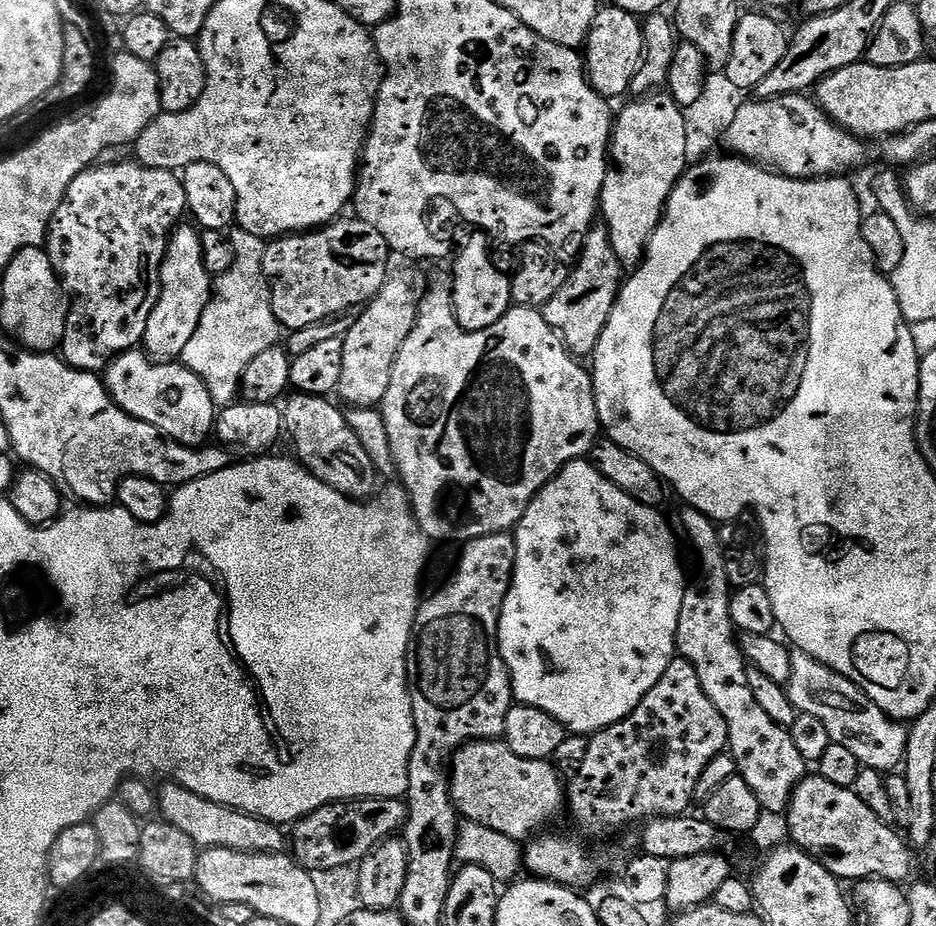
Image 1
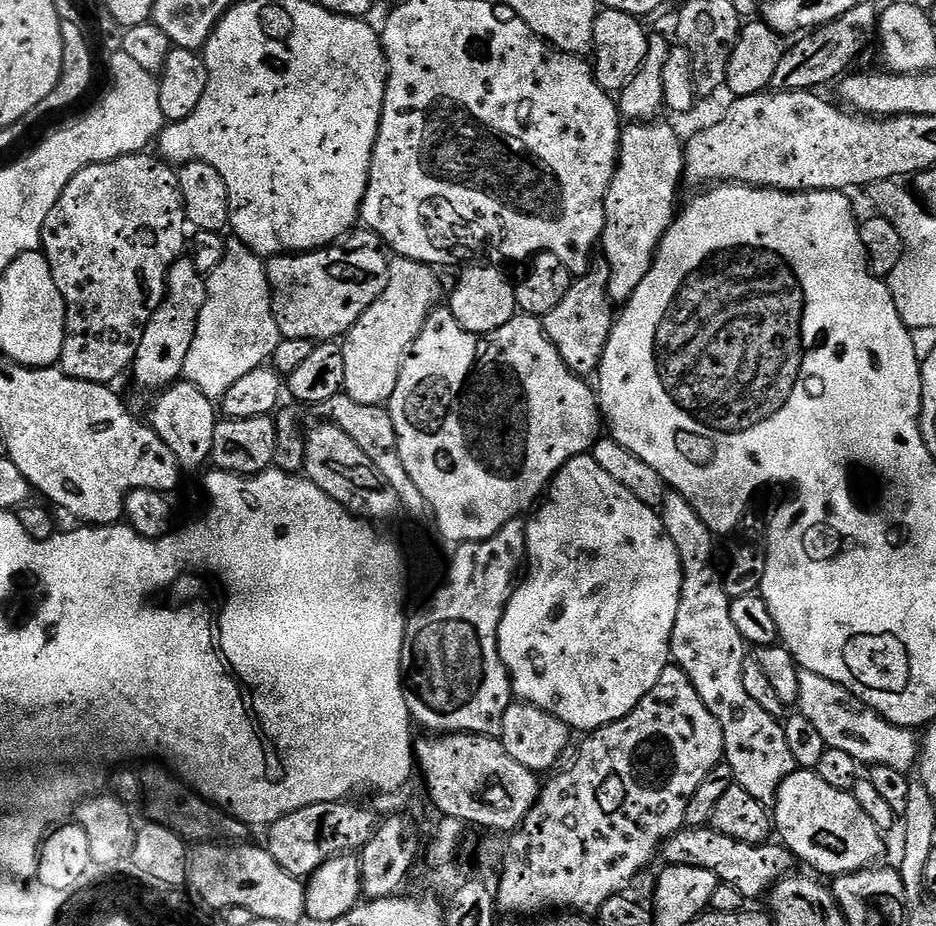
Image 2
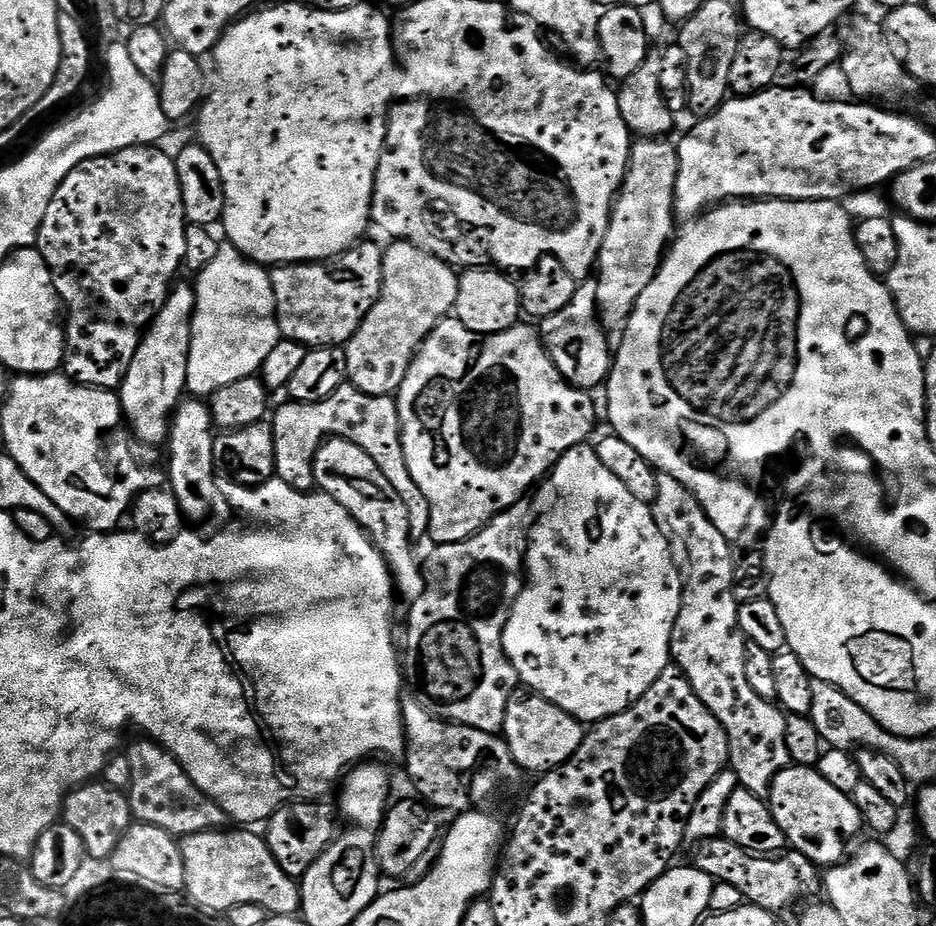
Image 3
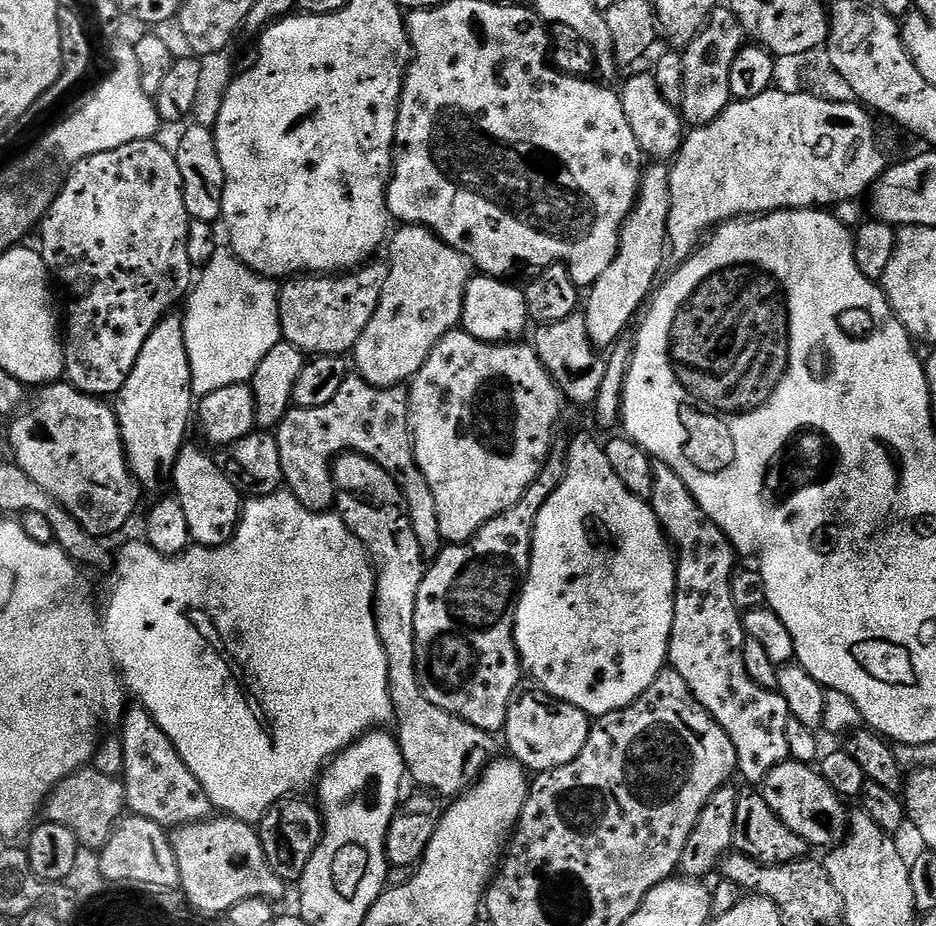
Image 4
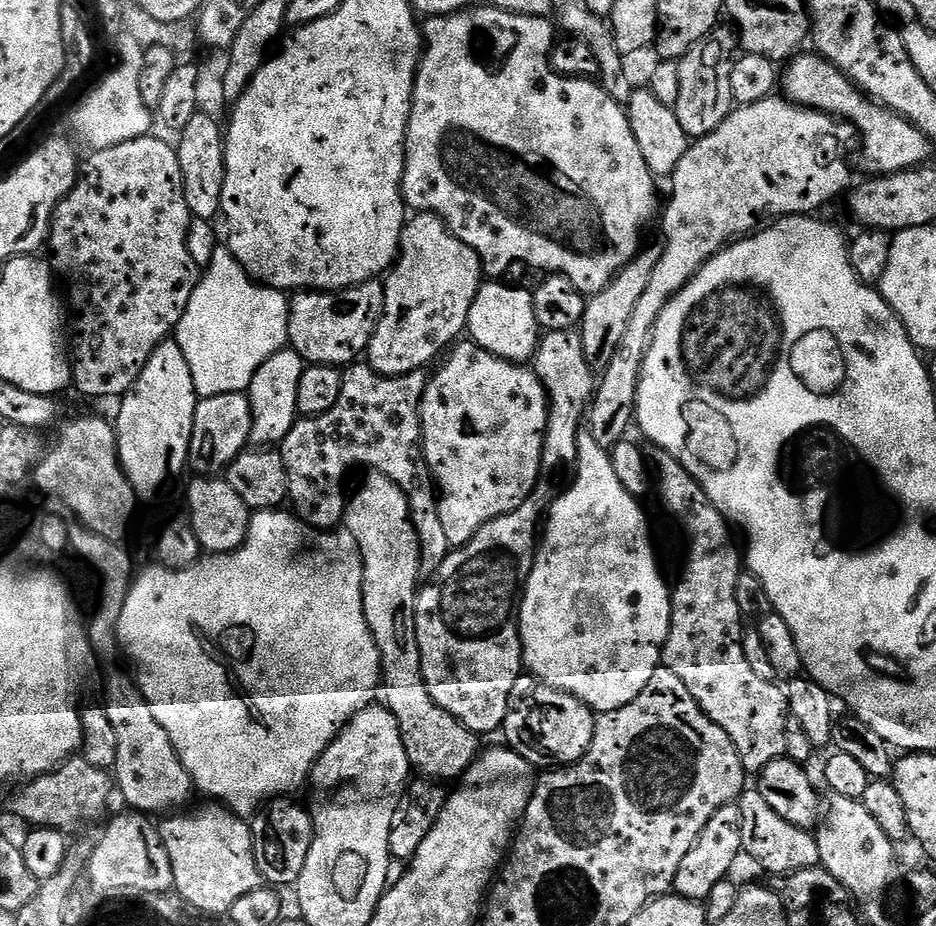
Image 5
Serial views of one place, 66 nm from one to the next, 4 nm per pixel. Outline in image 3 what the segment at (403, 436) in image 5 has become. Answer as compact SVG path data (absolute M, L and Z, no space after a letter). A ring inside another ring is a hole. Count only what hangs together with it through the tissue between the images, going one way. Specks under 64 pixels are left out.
M346 382L338 386L330 398L322 398L322 402L303 404L297 400L288 400L274 412L271 413L270 423L274 434L275 479L294 486L294 490L299 492L313 491L312 463L320 447L325 440L333 438L349 440L354 442L354 446L362 446L362 450L366 450L366 454L378 462L378 470L390 478L394 490L404 493L406 510L413 521L420 526L427 526L430 522L430 502L426 502L422 490L418 490L418 482L410 478L410 466L406 466L398 406L392 396L362 394L362 390Z

